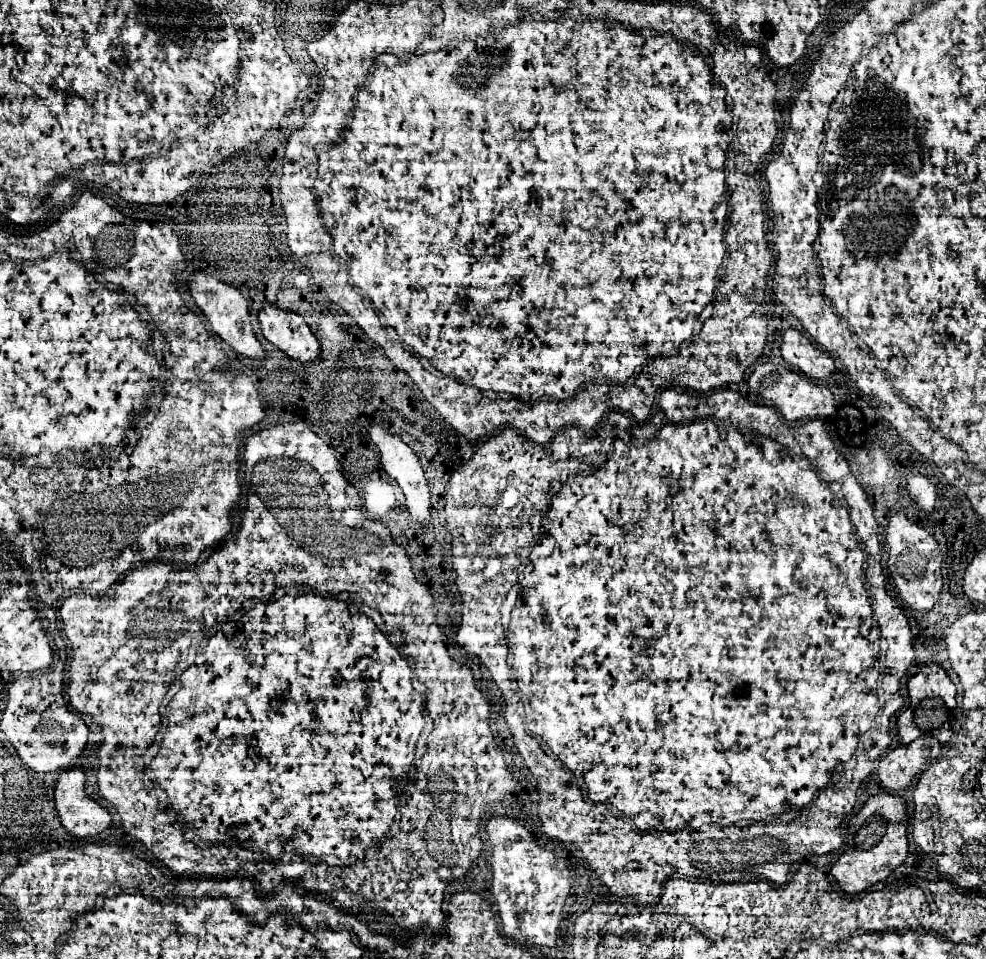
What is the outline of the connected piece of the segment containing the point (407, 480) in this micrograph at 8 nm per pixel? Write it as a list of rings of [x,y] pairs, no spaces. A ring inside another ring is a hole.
[[[369,422],[369,438],[373,438],[373,446],[377,446],[377,464],[381,464],[381,470],[401,486],[401,494],[405,494],[405,508],[403,514],[413,514],[413,518],[421,524],[427,526],[431,514],[429,514],[429,486],[425,486],[425,474],[421,474],[421,456],[413,454],[405,442],[401,442],[399,436],[389,434],[385,426],[377,426],[377,422]]]

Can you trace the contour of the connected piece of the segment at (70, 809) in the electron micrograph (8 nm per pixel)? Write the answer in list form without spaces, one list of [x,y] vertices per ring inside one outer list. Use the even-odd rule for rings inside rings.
[[[81,766],[61,774],[55,786],[55,808],[65,830],[75,838],[97,836],[111,824],[111,814],[85,794],[85,774]]]

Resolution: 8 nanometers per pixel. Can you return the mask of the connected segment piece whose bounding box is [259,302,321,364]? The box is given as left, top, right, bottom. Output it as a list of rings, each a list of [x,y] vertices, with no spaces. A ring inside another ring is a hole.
[[[267,302],[259,310],[259,324],[263,336],[279,350],[283,350],[289,358],[307,364],[315,362],[321,356],[315,334],[299,314],[281,310]]]

